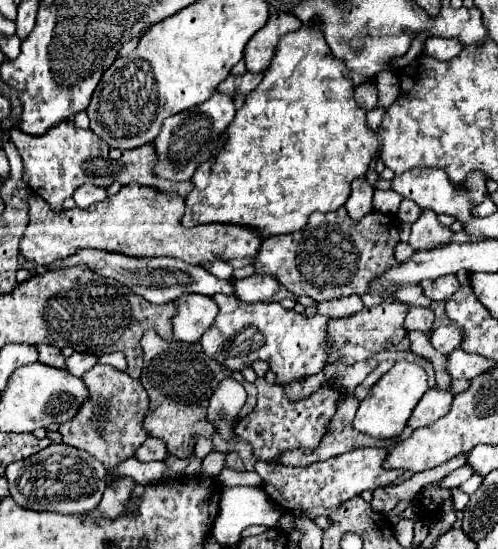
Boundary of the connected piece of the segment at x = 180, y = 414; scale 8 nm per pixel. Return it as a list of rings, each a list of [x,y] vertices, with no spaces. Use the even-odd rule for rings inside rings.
[[[147,330],[141,338],[141,348],[145,364],[139,380],[151,398],[151,408],[149,414],[145,416],[143,426],[151,436],[165,440],[169,454],[177,458],[187,458],[193,452],[195,436],[213,438],[217,430],[215,424],[207,420],[207,408],[209,408],[209,398],[217,390],[221,380],[225,378],[239,380],[247,390],[247,402],[239,412],[239,420],[255,408],[257,400],[255,384],[243,380],[241,372],[227,372],[219,362],[215,362],[201,350],[201,344],[183,344],[177,340],[165,342],[157,336],[157,332]]]

